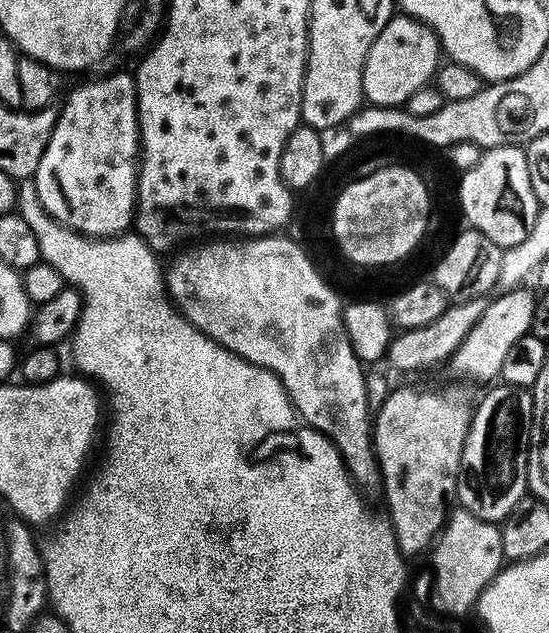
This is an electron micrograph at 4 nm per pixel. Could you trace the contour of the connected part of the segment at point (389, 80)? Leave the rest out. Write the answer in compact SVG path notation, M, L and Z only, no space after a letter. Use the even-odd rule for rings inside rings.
M392 16L367 53L363 69L364 99L372 106L402 107L417 88L434 79L440 65L439 37L424 22L406 16Z

